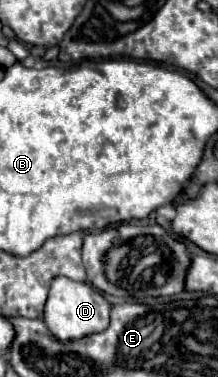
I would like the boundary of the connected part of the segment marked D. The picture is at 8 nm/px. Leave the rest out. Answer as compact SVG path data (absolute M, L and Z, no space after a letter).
M57 276L51 282L49 298L43 310L43 320L55 338L63 342L79 340L83 336L103 332L109 326L109 310L111 310L111 304L101 296L101 292L97 292L87 282L75 282L71 278Z

